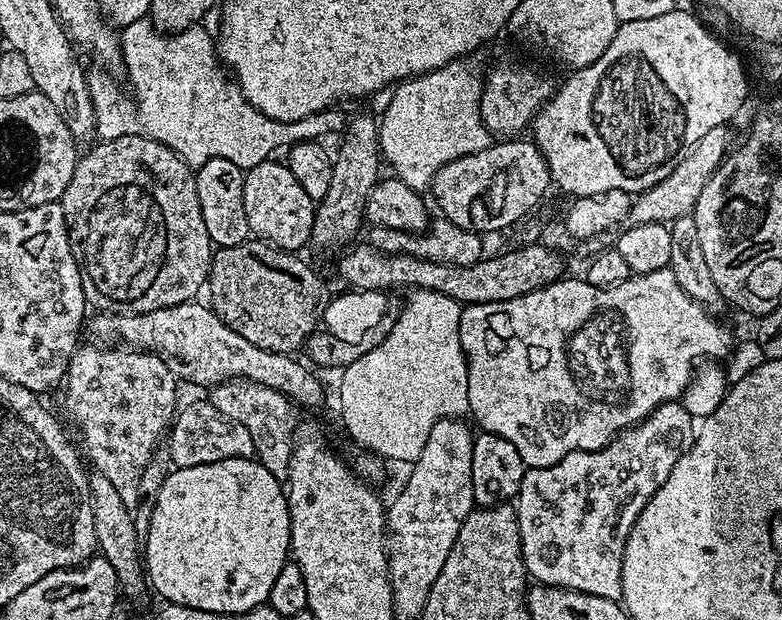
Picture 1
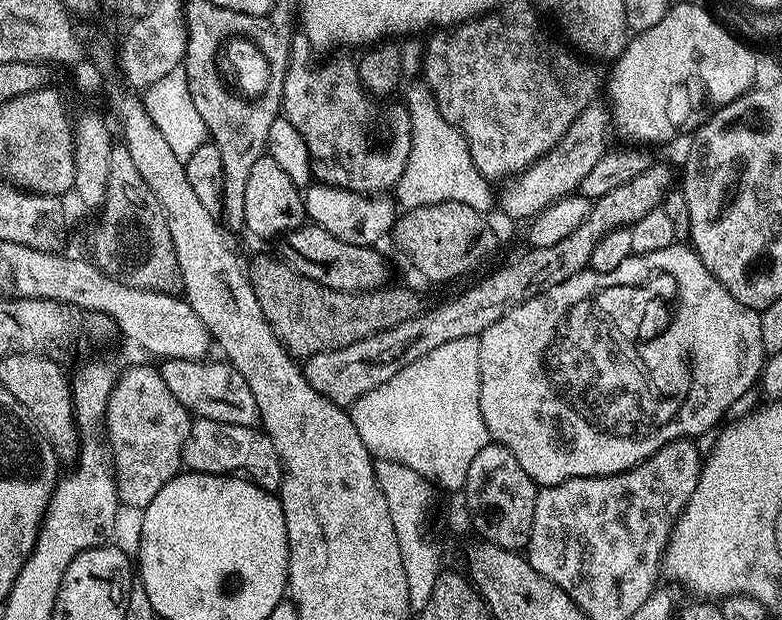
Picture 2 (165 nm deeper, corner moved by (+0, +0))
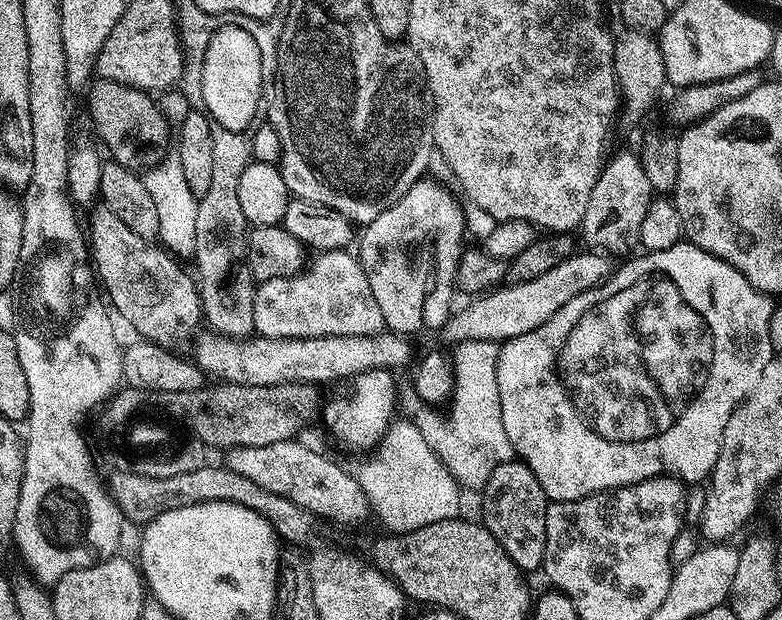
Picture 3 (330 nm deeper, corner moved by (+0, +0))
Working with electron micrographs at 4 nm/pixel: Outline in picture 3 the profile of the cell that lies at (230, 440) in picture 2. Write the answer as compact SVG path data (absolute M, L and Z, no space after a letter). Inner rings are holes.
M299 439L274 442L272 445L235 447L227 453L226 466L242 478L250 478L270 494L290 498L317 518L325 516L336 524L356 524L370 516L366 494L355 475L340 464L327 460L320 452L299 444Z

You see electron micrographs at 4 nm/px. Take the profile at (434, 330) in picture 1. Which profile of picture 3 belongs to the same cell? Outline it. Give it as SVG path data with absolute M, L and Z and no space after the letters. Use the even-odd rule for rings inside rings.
M471 340L455 345L453 352L456 353L450 356L452 405L448 408L448 420L437 428L425 427L422 433L461 489L480 490L495 468L514 456L502 426L502 402L498 398L496 362L500 344L495 340Z

